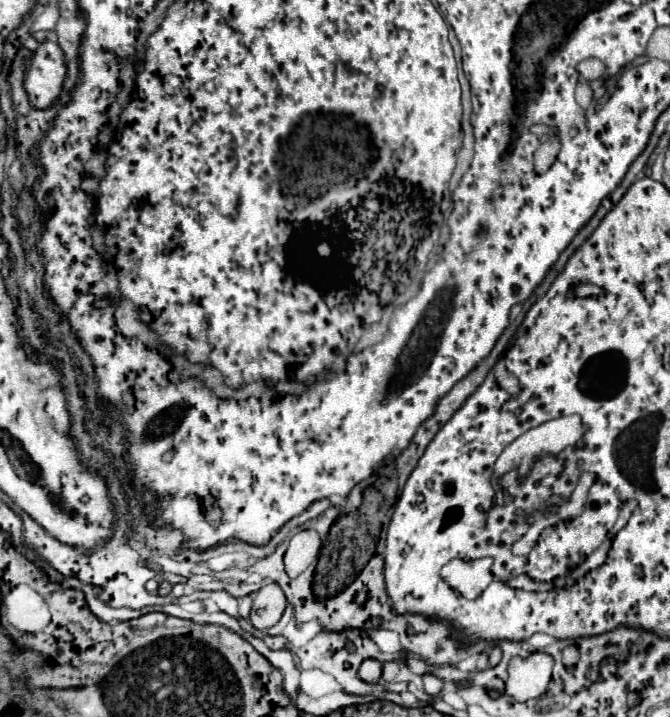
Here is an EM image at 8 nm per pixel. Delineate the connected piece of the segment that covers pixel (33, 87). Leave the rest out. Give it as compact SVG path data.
M47 40L37 46L33 52L31 68L25 76L25 88L29 94L29 102L37 110L45 110L53 106L63 92L63 82L67 76L65 54L59 44Z

